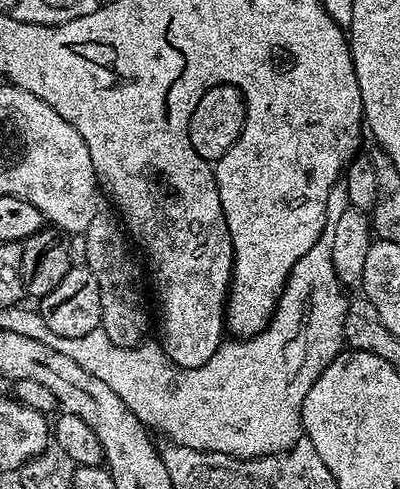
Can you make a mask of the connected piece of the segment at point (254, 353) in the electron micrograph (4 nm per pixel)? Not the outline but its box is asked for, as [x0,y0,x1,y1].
[41,252,347,458]

